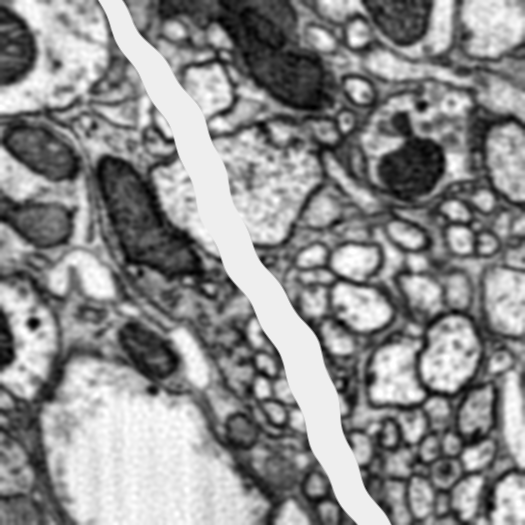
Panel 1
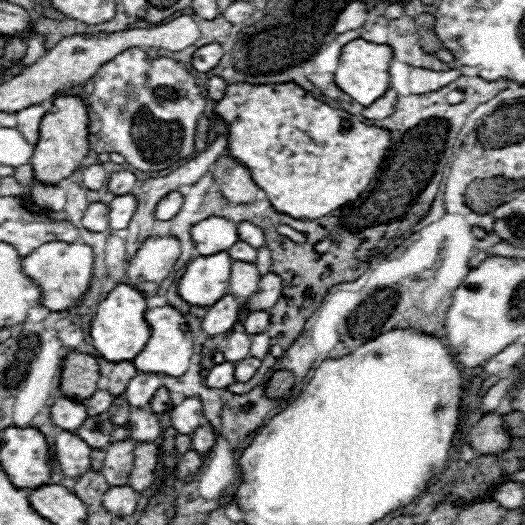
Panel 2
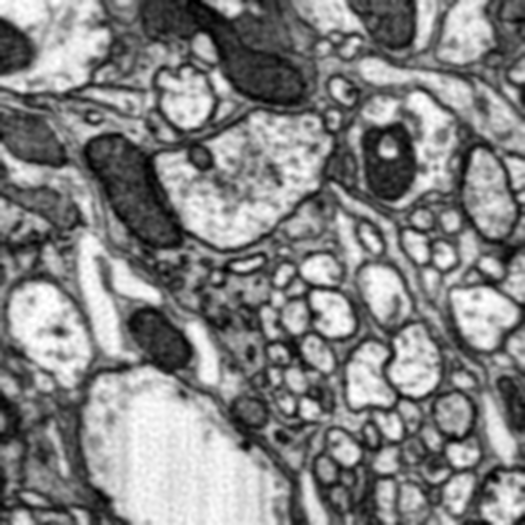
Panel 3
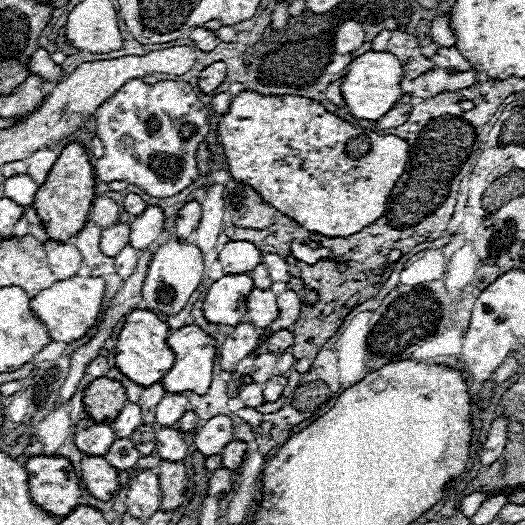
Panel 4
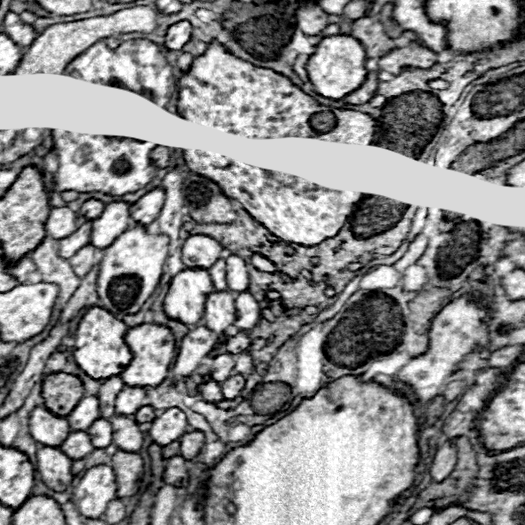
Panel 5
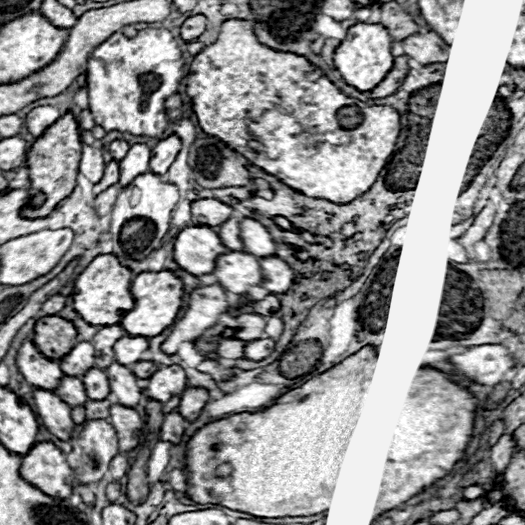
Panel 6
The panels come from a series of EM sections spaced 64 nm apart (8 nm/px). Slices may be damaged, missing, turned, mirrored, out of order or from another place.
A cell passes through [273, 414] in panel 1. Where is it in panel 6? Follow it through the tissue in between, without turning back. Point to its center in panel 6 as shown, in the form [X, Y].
[260, 349]

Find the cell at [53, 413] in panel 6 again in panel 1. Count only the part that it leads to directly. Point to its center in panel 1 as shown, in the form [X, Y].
[464, 495]

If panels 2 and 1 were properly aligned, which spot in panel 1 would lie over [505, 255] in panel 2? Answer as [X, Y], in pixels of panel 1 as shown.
[14, 286]

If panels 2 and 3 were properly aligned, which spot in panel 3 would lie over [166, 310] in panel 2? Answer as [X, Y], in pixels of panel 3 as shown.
[372, 349]

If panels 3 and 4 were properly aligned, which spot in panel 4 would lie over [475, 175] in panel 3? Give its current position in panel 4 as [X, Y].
[80, 165]

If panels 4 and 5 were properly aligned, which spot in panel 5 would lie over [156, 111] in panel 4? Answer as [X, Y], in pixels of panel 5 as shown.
[120, 75]

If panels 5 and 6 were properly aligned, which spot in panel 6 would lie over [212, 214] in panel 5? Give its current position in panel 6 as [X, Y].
[218, 177]

